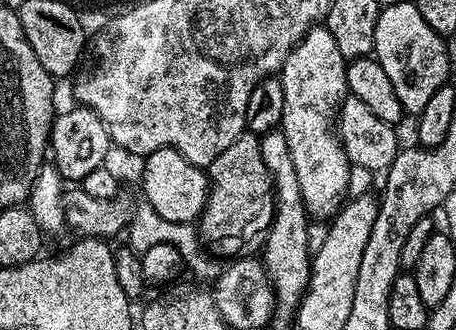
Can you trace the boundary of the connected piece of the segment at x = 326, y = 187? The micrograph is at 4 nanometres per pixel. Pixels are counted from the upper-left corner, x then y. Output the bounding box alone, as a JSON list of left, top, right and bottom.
[280,26,352,218]

